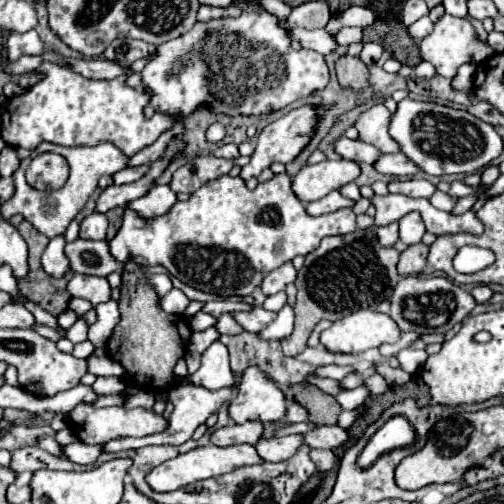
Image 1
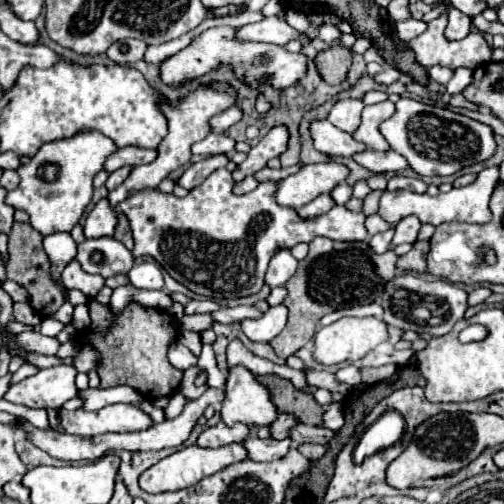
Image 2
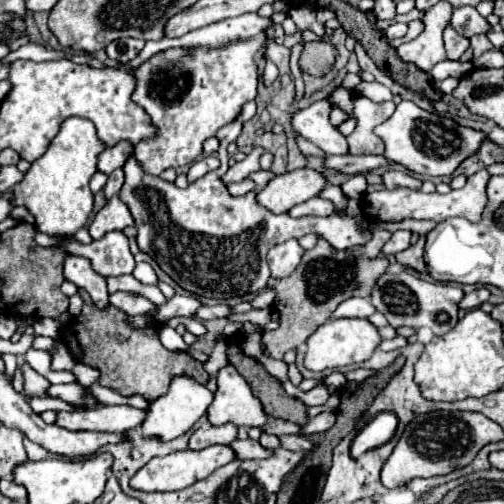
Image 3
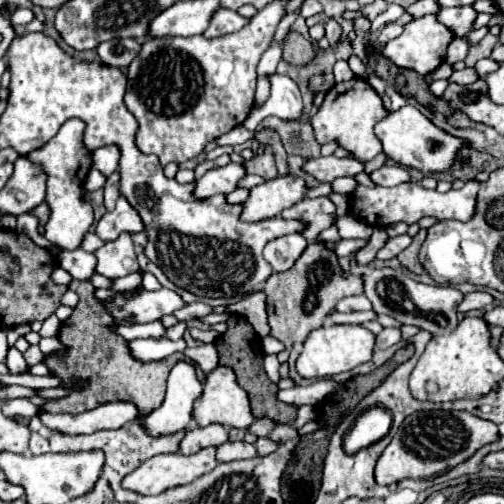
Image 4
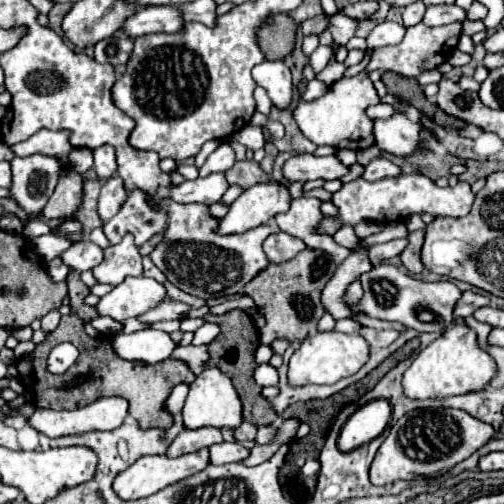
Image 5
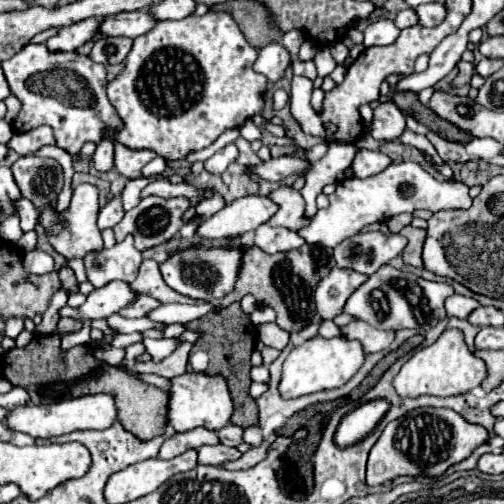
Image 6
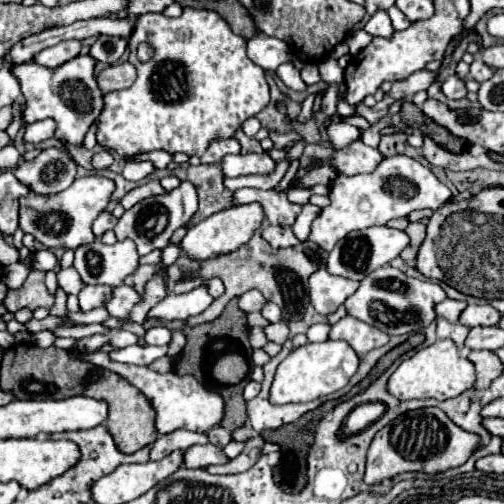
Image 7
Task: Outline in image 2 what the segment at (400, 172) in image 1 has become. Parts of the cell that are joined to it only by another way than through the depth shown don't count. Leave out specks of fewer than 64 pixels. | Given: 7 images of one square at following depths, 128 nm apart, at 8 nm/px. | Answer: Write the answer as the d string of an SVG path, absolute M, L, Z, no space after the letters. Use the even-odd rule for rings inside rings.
M364 150L360 154L354 156L354 160L368 168L374 174L386 174L386 172L402 172L408 168L408 162L404 160L404 156L400 156L398 152L374 152L374 150Z

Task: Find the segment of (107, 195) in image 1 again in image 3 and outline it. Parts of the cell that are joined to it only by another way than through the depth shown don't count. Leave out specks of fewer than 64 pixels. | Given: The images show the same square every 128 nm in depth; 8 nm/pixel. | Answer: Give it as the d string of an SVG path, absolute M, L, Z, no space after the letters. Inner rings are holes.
M260 34L214 50L174 48L138 66L134 72L138 84L132 100L150 114L160 130L154 140L142 140L134 148L134 156L144 172L160 176L166 168L180 168L194 162L202 154L202 142L232 122L244 102L254 100L258 88L254 54L264 40L266 36Z

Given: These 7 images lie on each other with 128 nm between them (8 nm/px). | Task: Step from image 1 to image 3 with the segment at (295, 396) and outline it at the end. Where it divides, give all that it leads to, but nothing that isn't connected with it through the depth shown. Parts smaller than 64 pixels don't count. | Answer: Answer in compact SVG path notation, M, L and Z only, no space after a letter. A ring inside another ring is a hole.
M236 334L236 336L228 338L228 342L230 342L228 360L246 378L246 382L250 384L254 394L260 398L266 414L274 416L274 418L284 418L284 420L290 420L294 424L304 426L308 422L308 412L306 412L308 408L300 400L288 396L284 392L284 388L282 388L282 382L272 378L270 374L266 374L266 370L262 368L260 362L252 360L252 358L246 358L236 348L236 344L240 340L242 340L242 334Z

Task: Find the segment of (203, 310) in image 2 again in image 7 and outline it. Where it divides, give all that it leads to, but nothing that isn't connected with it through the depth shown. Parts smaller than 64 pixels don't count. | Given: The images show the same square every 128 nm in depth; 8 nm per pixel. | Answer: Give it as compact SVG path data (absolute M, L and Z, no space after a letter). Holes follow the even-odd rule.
M84 286L82 292L78 294L80 312L88 312L104 306L108 302L108 296L112 296L112 288L108 286Z

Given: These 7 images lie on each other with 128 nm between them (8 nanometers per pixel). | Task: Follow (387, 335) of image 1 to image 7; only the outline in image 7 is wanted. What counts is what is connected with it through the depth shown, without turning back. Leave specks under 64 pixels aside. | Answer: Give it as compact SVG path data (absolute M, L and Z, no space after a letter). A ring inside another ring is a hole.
M326 340L294 348L276 370L270 388L270 402L272 404L310 402L320 396L328 396L350 382L350 378L358 370L358 364L360 358L356 356L356 352L352 352L352 348L348 348L348 344L344 344L344 340Z

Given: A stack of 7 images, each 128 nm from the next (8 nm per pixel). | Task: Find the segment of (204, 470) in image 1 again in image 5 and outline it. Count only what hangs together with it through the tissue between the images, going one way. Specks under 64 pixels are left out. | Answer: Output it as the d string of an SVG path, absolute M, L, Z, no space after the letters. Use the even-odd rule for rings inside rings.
M202 448L198 452L192 452L192 454L184 454L184 456L178 456L178 458L168 458L168 456L142 456L140 460L136 460L128 470L120 472L114 480L114 490L116 494L122 498L122 500L138 500L138 498L146 498L146 496L152 496L156 494L158 490L170 486L170 484L176 484L200 470L204 470L206 466L210 464L208 460L208 448Z

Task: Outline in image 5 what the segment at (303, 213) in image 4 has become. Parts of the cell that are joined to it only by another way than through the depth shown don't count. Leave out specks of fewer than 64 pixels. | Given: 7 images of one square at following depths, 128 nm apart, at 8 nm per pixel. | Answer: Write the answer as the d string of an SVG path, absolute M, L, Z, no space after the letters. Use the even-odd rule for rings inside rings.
M302 196L302 198L292 200L290 210L284 214L276 214L274 220L284 232L300 238L308 248L324 250L332 256L332 260L336 264L342 264L352 252L348 248L336 244L332 240L332 236L316 232L316 224L320 224L320 220L324 218L320 212L320 206L322 206L322 202L318 198ZM354 280L352 284L348 284L348 292L344 292L344 304L348 306L348 308L352 308L352 306L356 306L360 300L362 300L362 284L360 284L360 280Z

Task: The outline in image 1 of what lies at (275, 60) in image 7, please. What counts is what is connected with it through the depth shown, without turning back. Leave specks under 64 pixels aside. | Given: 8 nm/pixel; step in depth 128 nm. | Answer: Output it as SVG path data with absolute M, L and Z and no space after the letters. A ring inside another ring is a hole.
M340 138L336 142L336 152L346 160L366 162L366 164L374 164L382 156L382 152L376 146L360 140L348 140L348 138Z

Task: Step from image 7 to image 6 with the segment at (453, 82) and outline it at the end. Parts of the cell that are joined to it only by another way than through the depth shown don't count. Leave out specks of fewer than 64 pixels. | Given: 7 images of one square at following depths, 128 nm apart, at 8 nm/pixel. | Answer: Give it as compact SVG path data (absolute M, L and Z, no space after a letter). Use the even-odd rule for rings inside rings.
M460 60L460 62L458 62L458 70L460 70L460 74L458 74L458 78L454 80L454 84L456 84L456 86L462 86L462 84L470 82L470 78L472 78L472 74L474 74L474 64Z

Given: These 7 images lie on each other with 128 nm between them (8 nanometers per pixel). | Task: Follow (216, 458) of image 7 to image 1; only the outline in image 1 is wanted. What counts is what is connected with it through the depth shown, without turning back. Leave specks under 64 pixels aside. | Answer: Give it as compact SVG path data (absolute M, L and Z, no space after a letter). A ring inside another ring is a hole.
M302 434L270 438L270 440L262 438L256 442L256 450L266 462L280 462L280 460L288 460L290 456L294 456L298 448L302 446L302 442L304 442Z

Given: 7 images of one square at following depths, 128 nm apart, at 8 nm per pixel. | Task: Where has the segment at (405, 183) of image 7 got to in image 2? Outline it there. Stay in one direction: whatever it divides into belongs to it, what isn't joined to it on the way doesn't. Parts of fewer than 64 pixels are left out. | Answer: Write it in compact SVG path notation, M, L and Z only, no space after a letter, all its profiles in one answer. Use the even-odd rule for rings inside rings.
M492 166L492 168L484 168L476 182L472 182L470 186L466 188L452 188L450 192L446 194L438 194L438 196L428 196L428 194L416 194L416 192L410 192L410 190L396 190L396 192L390 192L390 190L384 190L382 192L382 198L380 198L380 210L378 214L390 224L390 226L396 226L402 218L414 214L420 218L422 224L434 224L434 226L440 226L444 222L468 222L468 224L486 224L492 214L488 210L488 202L490 202L490 196L492 196L492 190L494 190L494 184L500 176L500 168L498 166Z

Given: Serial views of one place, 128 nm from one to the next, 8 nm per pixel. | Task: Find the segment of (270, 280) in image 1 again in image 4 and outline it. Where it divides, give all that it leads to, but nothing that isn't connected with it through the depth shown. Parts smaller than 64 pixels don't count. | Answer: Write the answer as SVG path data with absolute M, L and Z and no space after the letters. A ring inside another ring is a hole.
M302 234L282 236L282 238L272 240L264 248L264 260L274 268L274 272L286 272L300 258L300 254L306 250L306 246L308 246L308 242Z

